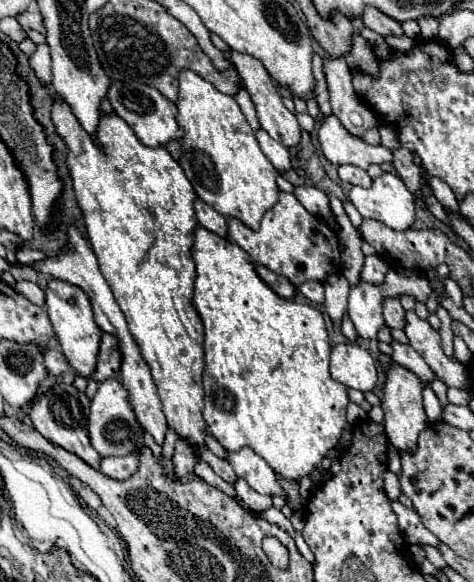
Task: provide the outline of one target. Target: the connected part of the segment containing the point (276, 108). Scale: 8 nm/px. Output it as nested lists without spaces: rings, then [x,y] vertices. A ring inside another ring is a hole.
[[[230,52],[230,56],[232,56],[232,62],[234,62],[234,66],[236,66],[236,70],[238,70],[238,74],[240,74],[240,78],[242,78],[244,86],[248,84],[248,94],[250,94],[250,98],[252,98],[254,106],[256,106],[258,120],[260,120],[262,128],[264,128],[264,130],[266,130],[274,140],[282,142],[284,146],[290,146],[292,156],[294,156],[294,160],[292,160],[292,162],[294,162],[294,166],[298,166],[298,158],[296,158],[296,144],[298,144],[298,140],[300,140],[300,126],[298,126],[298,122],[296,122],[294,114],[292,114],[292,112],[288,112],[288,110],[286,110],[286,106],[282,104],[282,98],[280,98],[278,90],[274,88],[270,74],[264,70],[262,62],[260,62],[258,58],[254,58],[254,56],[240,54],[240,52]]]

